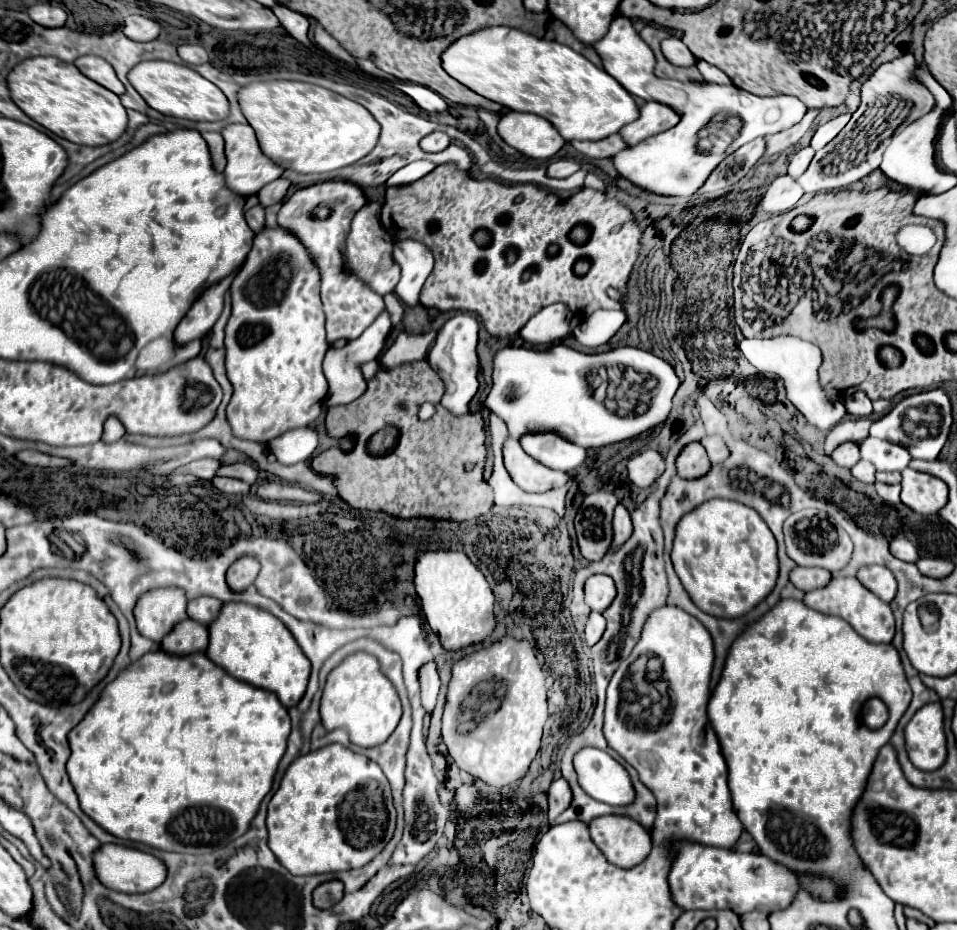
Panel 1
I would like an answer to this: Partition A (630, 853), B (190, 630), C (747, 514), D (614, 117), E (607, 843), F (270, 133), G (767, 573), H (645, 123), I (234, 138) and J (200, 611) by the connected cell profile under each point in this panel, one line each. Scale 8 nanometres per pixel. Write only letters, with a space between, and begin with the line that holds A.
A E
B
C G
D
F
H
I
J

